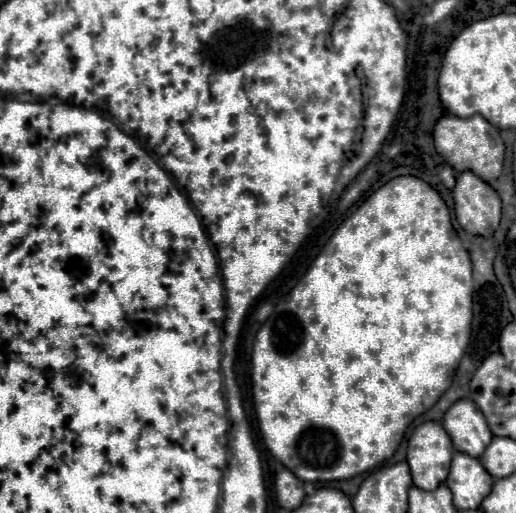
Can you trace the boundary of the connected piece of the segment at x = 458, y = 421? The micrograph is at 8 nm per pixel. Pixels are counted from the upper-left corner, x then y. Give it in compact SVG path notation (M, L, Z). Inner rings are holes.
M470 398L454 402L448 408L442 424L450 434L454 448L474 458L478 458L492 440L492 432L484 420L484 414L480 408L476 408L476 404L472 404Z

